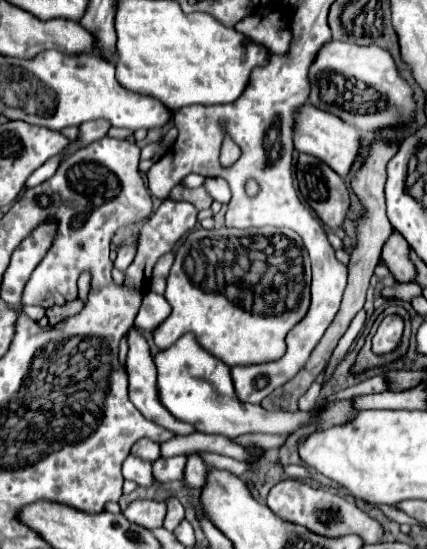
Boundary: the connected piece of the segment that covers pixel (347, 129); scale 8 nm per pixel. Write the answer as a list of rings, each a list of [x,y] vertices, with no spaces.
[[[304,106],[300,110],[300,114],[296,116],[294,142],[296,142],[298,152],[312,154],[312,156],[320,158],[322,162],[326,162],[340,176],[346,176],[362,150],[362,132],[358,128],[354,128],[352,124],[340,120],[338,116],[332,116],[330,112],[322,112],[318,108]]]

